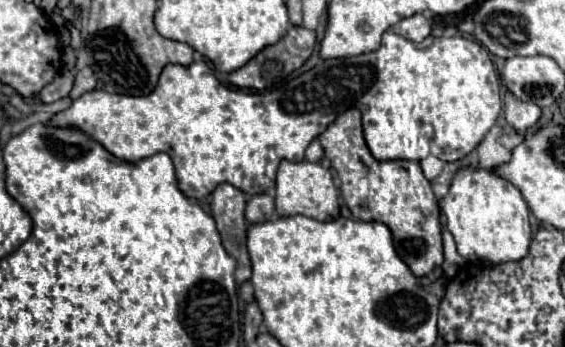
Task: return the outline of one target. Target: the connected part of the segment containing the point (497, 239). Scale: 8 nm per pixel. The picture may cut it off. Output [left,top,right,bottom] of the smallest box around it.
[441,169,531,265]

